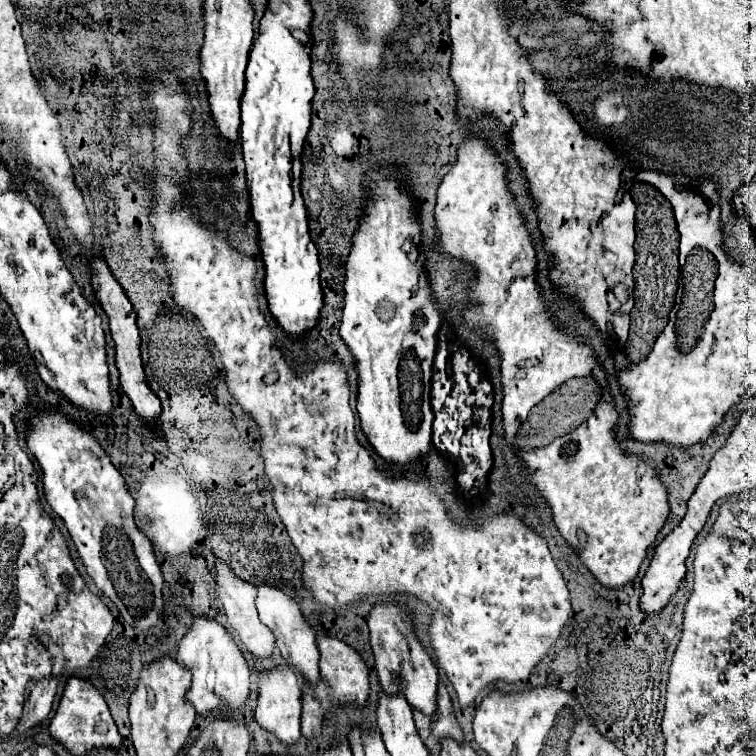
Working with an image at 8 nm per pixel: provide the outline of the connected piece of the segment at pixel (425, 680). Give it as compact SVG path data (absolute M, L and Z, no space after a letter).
M377 604L369 614L369 632L371 632L371 648L375 654L375 670L379 674L381 688L387 696L405 696L411 708L419 710L425 716L433 716L437 712L437 668L431 662L429 654L421 648L415 638L415 632L409 624L407 614L389 604Z

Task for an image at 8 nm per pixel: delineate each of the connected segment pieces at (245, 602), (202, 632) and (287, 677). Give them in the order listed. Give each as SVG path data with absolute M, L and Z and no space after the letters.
M217 560L217 590L219 596L223 600L223 608L225 608L225 616L227 622L231 624L231 628L235 630L235 634L239 636L241 644L247 648L247 652L251 652L253 658L271 658L273 650L275 650L275 638L273 632L269 632L269 628L261 622L257 606L255 606L255 596L257 596L257 588L249 582L243 582L241 578L237 578L221 560Z
M197 618L179 644L177 662L191 670L193 682L185 698L197 714L221 714L227 710L241 710L247 704L251 692L251 668L235 640L219 622Z
M279 666L271 672L259 674L259 704L255 720L267 732L271 732L281 744L297 744L301 738L301 682L289 666Z

